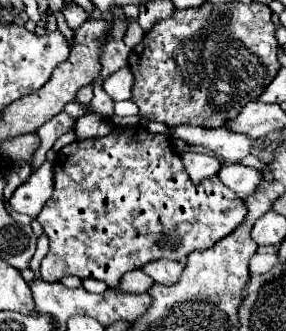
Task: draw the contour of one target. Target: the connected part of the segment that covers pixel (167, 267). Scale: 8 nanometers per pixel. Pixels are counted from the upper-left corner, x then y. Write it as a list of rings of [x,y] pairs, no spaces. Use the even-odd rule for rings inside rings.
[[[150,261],[146,267],[142,267],[144,273],[148,273],[156,283],[166,283],[166,287],[170,287],[170,283],[178,281],[178,275],[182,273],[182,265],[178,261]]]

